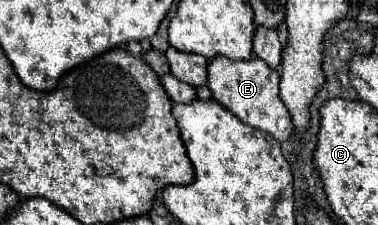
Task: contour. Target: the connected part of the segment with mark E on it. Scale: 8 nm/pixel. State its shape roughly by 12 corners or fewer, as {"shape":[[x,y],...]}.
{"shape":[[253,57],[209,61],[213,99],[279,143],[293,121],[279,73]]}

